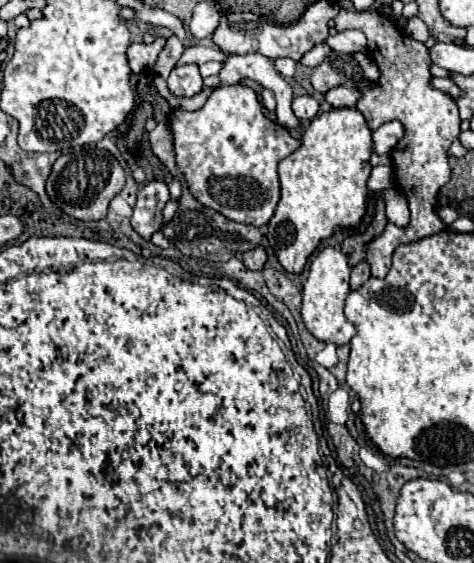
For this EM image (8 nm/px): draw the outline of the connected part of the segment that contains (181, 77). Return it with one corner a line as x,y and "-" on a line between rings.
196,64
176,66
170,72
168,88
178,98
192,98
192,96
196,96
202,90
202,76
198,72
198,66

